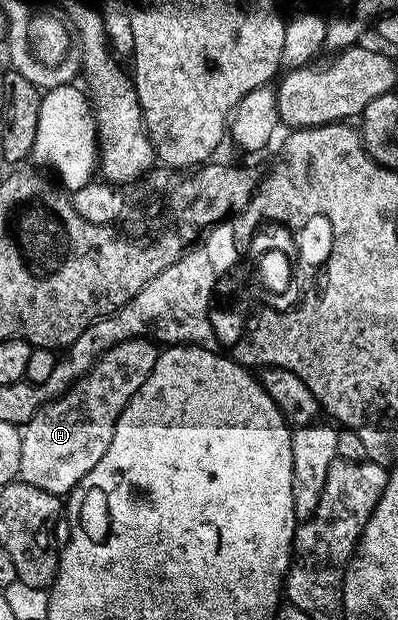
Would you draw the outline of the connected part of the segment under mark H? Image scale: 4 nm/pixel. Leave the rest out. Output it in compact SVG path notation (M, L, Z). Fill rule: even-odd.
M146 337L129 338L108 347L82 378L76 379L63 394L52 398L29 421L22 423L19 478L50 494L70 494L72 488L81 480L81 476L85 476L85 472L89 472L89 468L93 468L93 464L97 464L101 456L105 456L121 412L153 372L160 353L160 347Z

